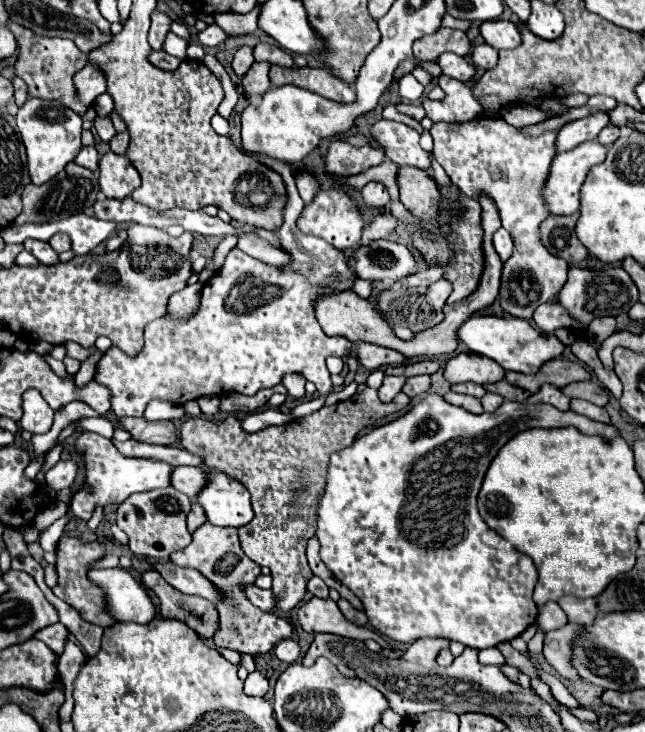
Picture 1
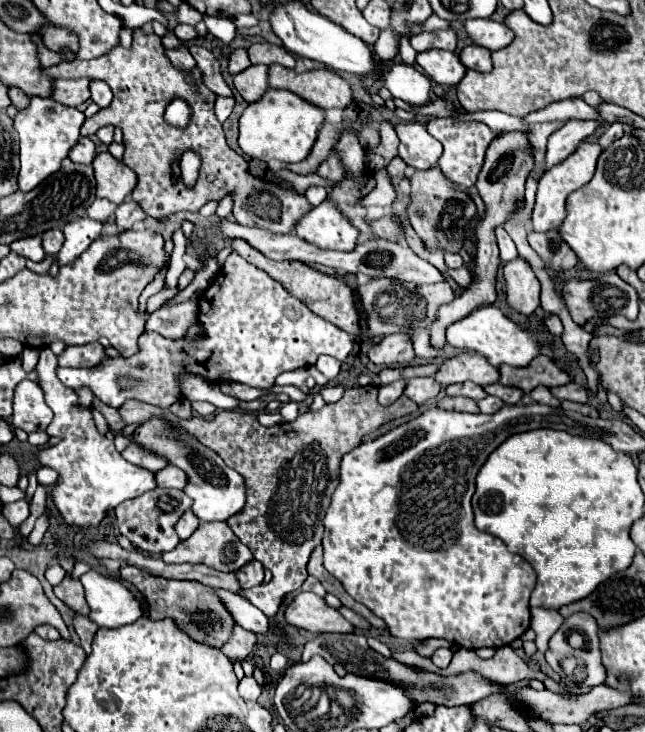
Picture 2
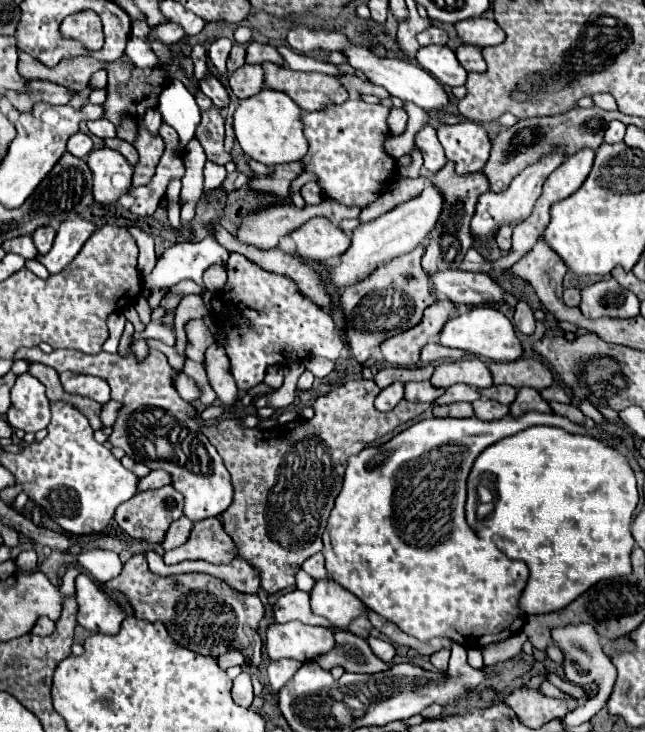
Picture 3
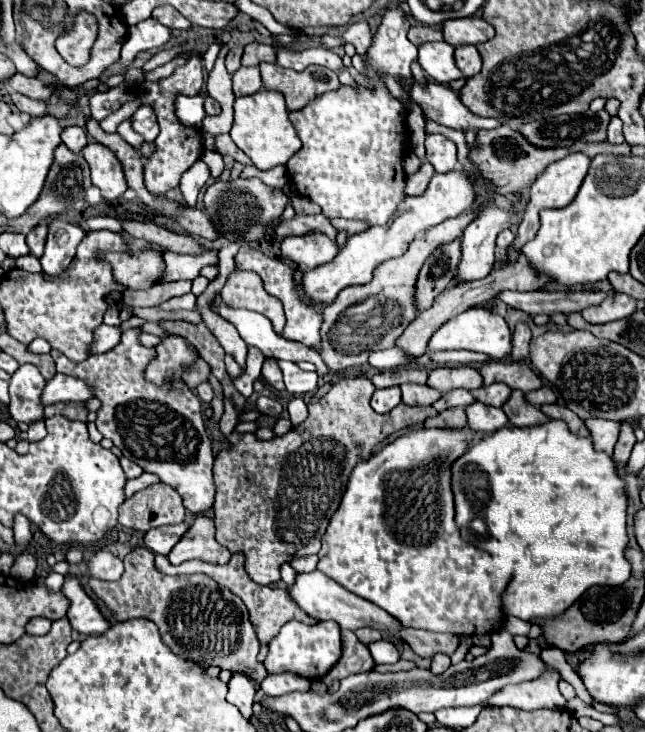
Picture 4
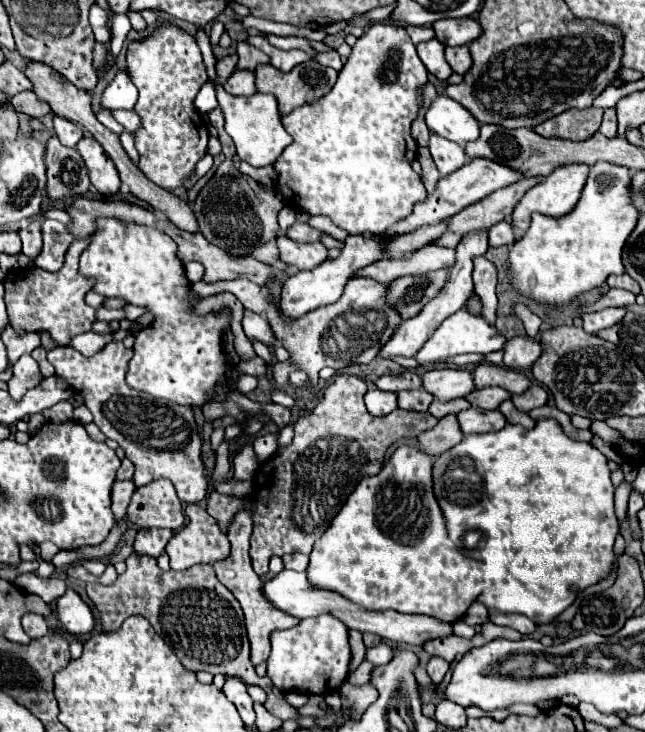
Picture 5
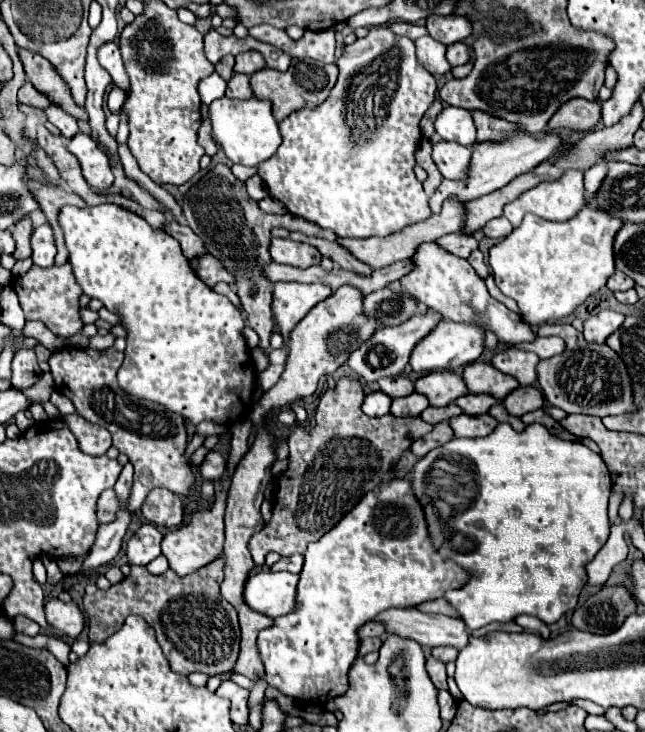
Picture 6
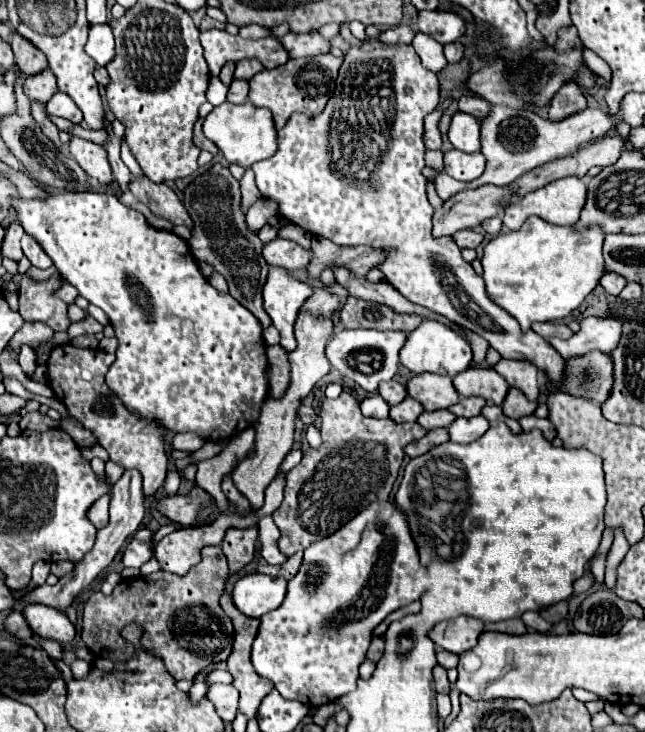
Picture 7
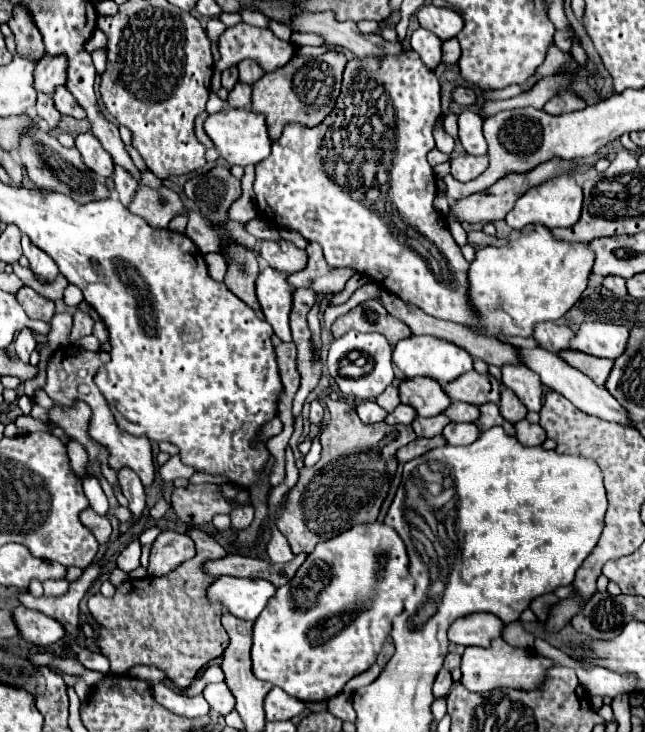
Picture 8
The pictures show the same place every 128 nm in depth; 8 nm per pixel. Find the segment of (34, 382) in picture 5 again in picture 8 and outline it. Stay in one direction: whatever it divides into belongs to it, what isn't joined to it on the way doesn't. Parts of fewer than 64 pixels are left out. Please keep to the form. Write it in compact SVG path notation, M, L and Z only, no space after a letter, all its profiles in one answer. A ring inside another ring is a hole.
M24 328L18 336L16 336L16 342L14 342L14 350L16 350L16 356L28 364L28 358L32 354L32 350L36 348L36 342L34 342L34 336L32 336L32 330L30 328Z

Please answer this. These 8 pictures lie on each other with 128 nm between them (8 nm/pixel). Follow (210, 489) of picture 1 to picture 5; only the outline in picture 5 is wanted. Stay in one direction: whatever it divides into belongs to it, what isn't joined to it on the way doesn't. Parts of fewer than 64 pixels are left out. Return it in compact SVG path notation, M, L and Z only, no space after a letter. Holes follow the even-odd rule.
M110 342L102 352L86 358L74 348L52 348L48 360L56 368L56 376L64 378L72 390L84 396L84 404L94 414L94 424L106 438L112 438L124 448L126 458L136 466L136 486L150 484L158 478L172 480L178 498L186 504L198 504L208 496L208 478L202 462L202 438L194 420L194 410L170 400L152 398L126 384L128 362L132 350L122 342Z

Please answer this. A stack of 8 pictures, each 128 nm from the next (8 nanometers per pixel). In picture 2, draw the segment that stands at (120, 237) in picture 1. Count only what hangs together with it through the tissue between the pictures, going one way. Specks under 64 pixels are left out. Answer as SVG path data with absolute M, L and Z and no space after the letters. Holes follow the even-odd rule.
M130 202L130 204L120 204L116 208L116 228L118 232L126 232L130 228L134 228L138 222L144 220L144 210L140 208L140 204L136 202Z

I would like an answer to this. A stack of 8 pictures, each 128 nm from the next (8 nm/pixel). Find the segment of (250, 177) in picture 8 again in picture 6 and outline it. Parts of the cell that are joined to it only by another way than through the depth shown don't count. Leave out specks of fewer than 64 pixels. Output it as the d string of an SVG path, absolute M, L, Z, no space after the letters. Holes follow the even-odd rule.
M252 176L250 180L246 180L246 188L248 188L248 194L254 198L254 200L262 200L268 196L266 192L266 186L262 182L260 176Z

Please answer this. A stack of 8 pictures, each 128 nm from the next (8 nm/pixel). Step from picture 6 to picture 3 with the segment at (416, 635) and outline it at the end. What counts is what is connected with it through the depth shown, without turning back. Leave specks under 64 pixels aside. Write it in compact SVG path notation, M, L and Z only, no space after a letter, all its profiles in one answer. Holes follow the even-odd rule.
M318 580L310 596L312 612L328 618L336 628L348 628L356 616L366 614L366 606L334 580Z

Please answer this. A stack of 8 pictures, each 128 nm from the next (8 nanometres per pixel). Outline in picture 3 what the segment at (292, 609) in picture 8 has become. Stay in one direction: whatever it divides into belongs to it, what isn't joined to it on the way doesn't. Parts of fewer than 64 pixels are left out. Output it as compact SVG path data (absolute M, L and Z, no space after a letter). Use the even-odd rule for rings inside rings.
M526 412L518 418L514 416L504 416L502 420L492 420L492 422L484 422L484 420L476 420L476 416L472 418L426 418L426 420L420 420L416 424L412 424L410 428L402 430L400 434L396 434L394 438L390 438L386 444L382 446L370 446L370 448L364 448L360 454L354 454L348 458L348 466L346 466L346 472L344 472L344 482L342 482L342 490L336 498L336 506L334 510L330 512L330 518L328 518L328 526L326 526L326 536L328 536L328 542L324 546L324 558L326 558L326 570L328 574L332 576L334 582L338 582L342 588L346 588L348 592L352 592L356 598L360 598L370 610L378 612L380 616L384 616L386 620L394 622L402 632L418 638L418 640L430 640L434 636L444 636L444 638L450 638L452 642L464 646L464 648L484 648L488 644L494 644L494 642L502 642L514 634L518 634L518 630L522 630L524 626L524 612L522 608L518 606L518 600L520 600L520 594L526 586L526 580L528 580L528 568L522 560L510 560L504 552L500 552L496 546L486 546L478 536L476 532L466 524L466 514L464 514L464 504L466 504L466 480L468 480L468 474L470 474L470 468L474 464L474 460L494 442L506 438L506 436L512 436L520 430L526 430L530 426L558 426L558 428L564 428L566 432L570 434L588 434L588 436L594 436L598 438L600 442L606 442L608 446L616 446L622 442L622 436L618 436L616 432L608 432L600 426L594 426L594 428L584 428L580 424L574 424L572 420L566 420L564 416L558 416L558 414L544 414L544 412ZM272 622L266 628L266 650L272 660L294 658L306 662L328 652L334 644L333 630L320 626L306 626L300 622Z

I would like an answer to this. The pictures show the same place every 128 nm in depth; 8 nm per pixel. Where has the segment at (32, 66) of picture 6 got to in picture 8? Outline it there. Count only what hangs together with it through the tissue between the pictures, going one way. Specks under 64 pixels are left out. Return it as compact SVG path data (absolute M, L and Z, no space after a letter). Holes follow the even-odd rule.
M14 6L14 14L8 20L8 26L16 40L16 54L38 62L44 56L44 44L42 44L42 36L38 34L34 22L30 20L30 14L26 12L26 8Z

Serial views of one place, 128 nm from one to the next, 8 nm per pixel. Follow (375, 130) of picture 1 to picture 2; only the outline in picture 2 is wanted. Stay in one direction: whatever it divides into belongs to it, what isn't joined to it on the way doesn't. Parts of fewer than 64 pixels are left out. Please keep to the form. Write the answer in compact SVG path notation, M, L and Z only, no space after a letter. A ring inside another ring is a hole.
M408 122L394 126L400 146L398 156L416 170L428 170L438 164L442 156L442 144L426 132L426 124L422 122Z

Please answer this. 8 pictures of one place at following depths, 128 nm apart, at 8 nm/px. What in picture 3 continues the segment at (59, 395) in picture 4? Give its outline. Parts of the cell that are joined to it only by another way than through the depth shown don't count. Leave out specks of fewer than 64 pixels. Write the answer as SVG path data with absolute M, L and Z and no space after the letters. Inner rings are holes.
M62 372L60 374L62 386L70 394L80 394L88 396L100 404L106 404L110 400L110 390L108 384L98 378L98 376L88 376L88 374L74 374L74 372Z

